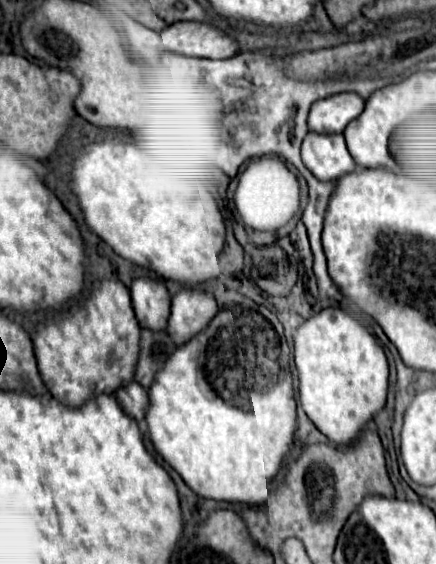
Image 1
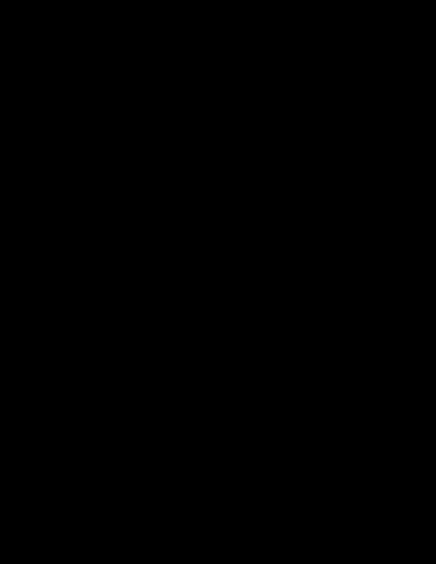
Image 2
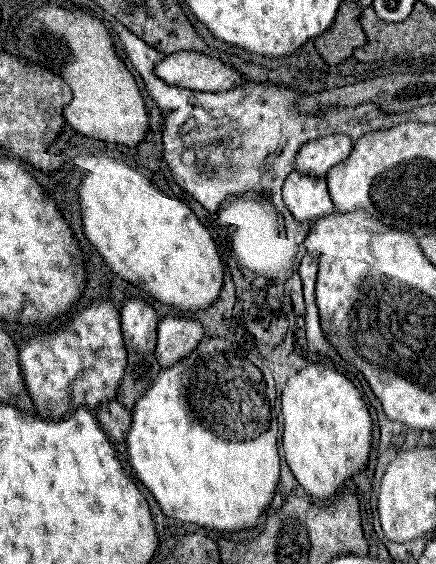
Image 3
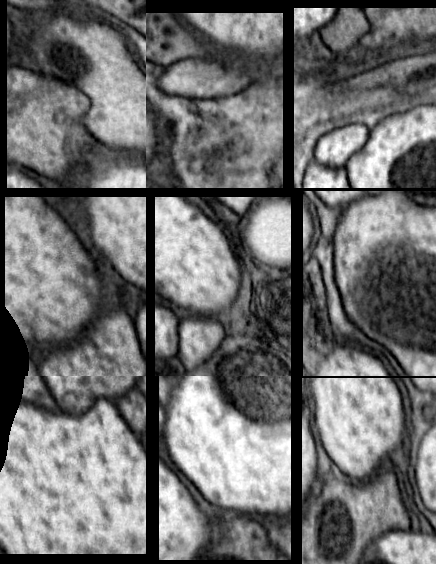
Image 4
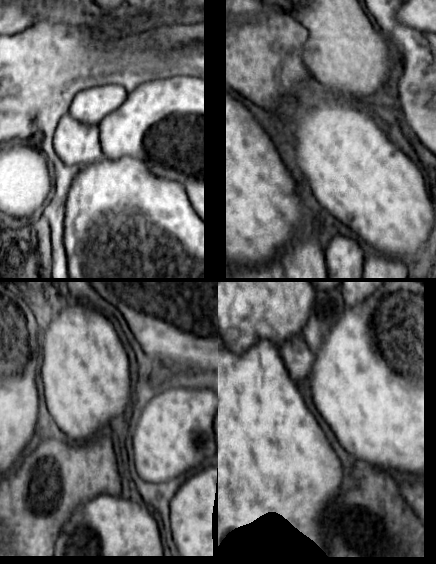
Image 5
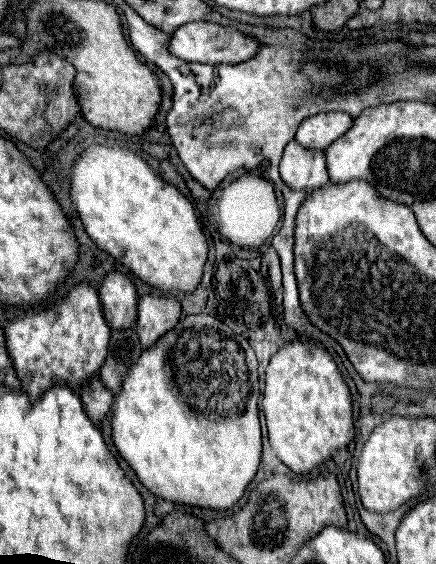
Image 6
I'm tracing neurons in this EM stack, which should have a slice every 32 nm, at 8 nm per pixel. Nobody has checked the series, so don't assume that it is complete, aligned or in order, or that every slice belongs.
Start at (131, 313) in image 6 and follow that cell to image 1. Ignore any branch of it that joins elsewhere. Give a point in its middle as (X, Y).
(150, 300)

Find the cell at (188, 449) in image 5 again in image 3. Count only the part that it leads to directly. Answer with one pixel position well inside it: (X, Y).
(421, 488)

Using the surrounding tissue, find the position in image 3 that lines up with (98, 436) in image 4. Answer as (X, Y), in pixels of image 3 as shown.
(76, 446)

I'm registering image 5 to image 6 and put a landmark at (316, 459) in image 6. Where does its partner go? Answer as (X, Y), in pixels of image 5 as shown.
(94, 428)

